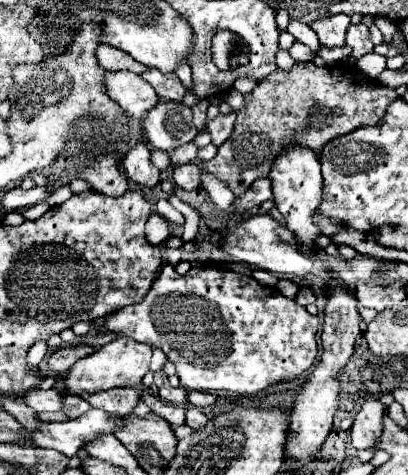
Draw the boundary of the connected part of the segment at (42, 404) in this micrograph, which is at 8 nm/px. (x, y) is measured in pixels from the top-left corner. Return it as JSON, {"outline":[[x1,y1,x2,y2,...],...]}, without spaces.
{"outline":[[34,389,34,391,28,391,24,399,32,411,60,411,62,409,62,395,56,389,50,389,50,391]]}

